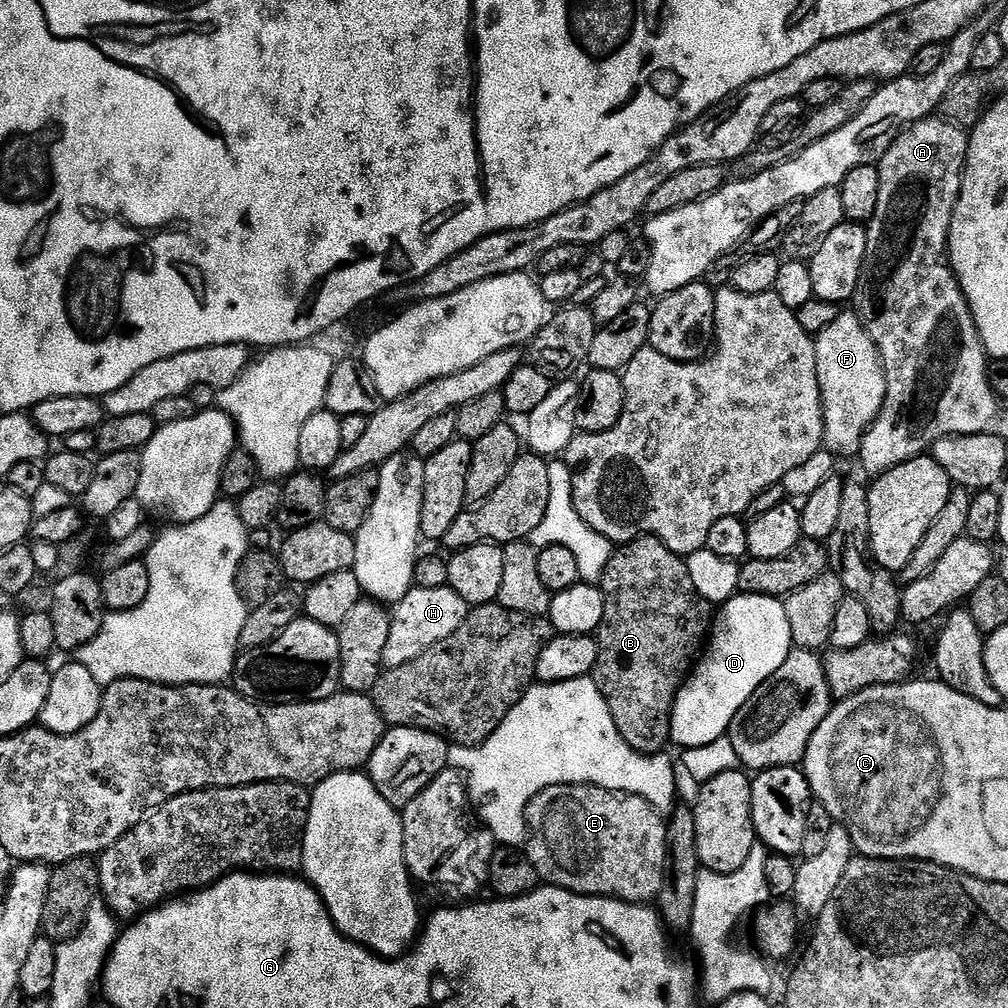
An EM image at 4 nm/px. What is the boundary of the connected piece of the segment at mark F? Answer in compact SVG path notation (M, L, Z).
M842 314L826 330L822 330L815 337L816 357L818 358L818 386L820 400L824 404L824 442L827 451L843 458L859 453L860 442L864 439L868 427L876 420L884 405L886 396L886 378L884 368L880 364L880 351L876 343L870 338L860 317L855 314Z

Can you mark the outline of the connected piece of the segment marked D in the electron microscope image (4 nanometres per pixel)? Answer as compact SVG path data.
M737 594L719 605L710 629L710 639L688 679L676 693L672 707L671 743L686 749L725 739L734 714L742 710L746 698L750 698L750 694L754 694L754 690L758 690L758 686L762 686L762 682L766 682L766 678L786 662L792 651L790 621L786 618L783 599Z

